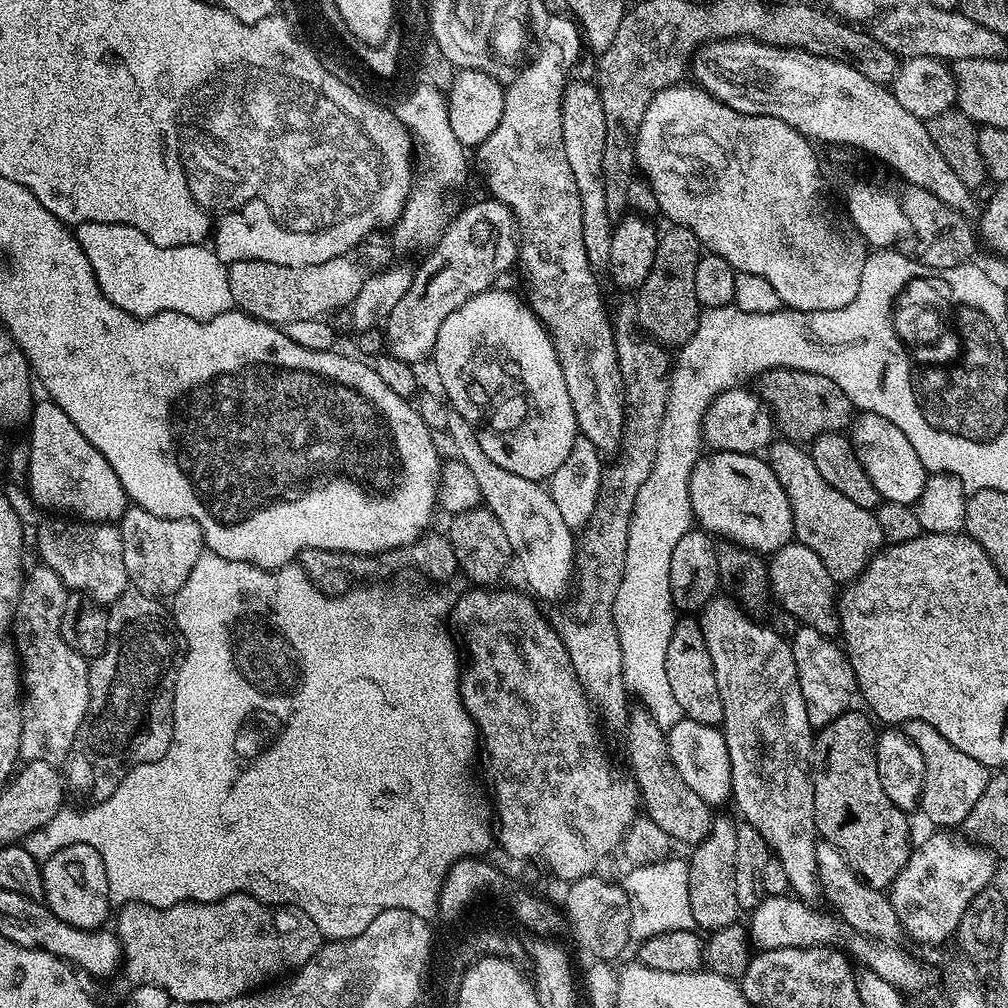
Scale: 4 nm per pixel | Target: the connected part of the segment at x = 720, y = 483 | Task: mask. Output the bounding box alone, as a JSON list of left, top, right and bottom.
[688,451,793,554]

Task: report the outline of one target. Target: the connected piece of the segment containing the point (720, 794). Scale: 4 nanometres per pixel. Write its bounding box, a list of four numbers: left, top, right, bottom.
[666,718,732,806]

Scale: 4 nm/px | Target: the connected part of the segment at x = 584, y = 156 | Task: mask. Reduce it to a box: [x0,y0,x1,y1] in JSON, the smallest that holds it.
[562,82,614,270]

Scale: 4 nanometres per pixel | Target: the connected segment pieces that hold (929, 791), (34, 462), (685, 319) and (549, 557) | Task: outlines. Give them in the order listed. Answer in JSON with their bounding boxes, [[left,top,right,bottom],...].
[[902,720,990,830],[26,398,130,523],[635,224,702,350],[446,410,574,601]]

